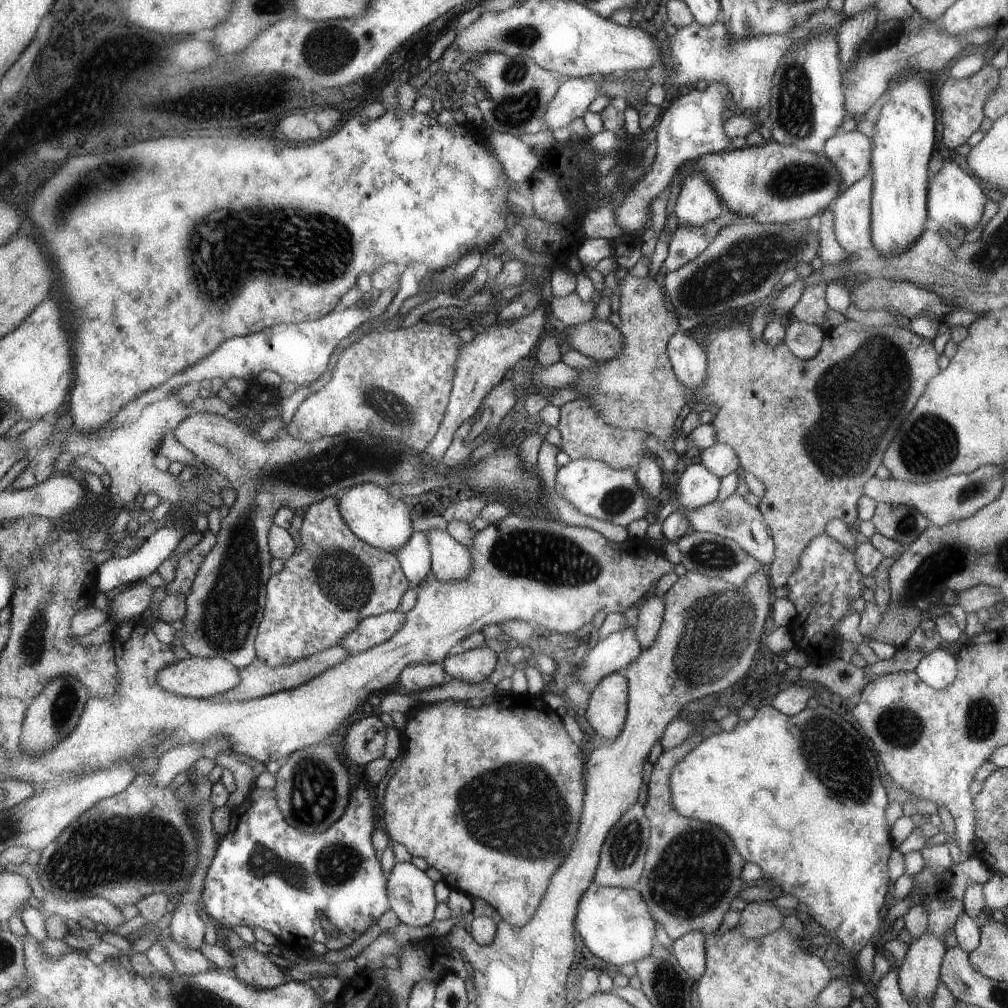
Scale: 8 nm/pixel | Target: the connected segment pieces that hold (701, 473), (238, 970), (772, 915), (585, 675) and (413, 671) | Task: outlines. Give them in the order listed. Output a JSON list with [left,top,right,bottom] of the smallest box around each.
[[645,462,719,546],[232,946,290,990],[737,901,782,938],[578,626,641,693],[398,663,447,693]]

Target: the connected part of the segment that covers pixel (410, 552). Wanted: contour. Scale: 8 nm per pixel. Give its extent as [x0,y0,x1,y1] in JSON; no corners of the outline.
[396,531,432,586]

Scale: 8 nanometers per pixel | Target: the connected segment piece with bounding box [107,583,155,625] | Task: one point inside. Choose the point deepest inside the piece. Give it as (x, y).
(132, 602)

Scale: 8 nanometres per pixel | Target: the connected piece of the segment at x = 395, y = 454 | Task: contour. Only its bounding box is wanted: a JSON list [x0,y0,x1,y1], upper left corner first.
[174,412,454,669]

